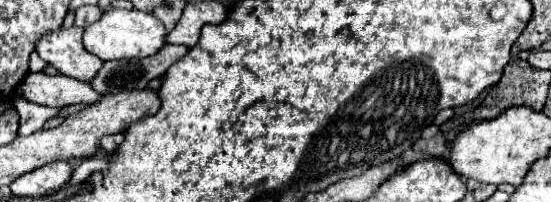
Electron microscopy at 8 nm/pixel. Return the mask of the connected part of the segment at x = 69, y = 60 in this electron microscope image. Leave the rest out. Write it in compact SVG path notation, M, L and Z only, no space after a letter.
M76 26L58 28L52 34L46 34L38 42L36 52L44 62L52 64L60 74L82 82L92 82L92 78L100 72L100 66L104 62L100 62L100 58L84 50L82 34L84 30Z

